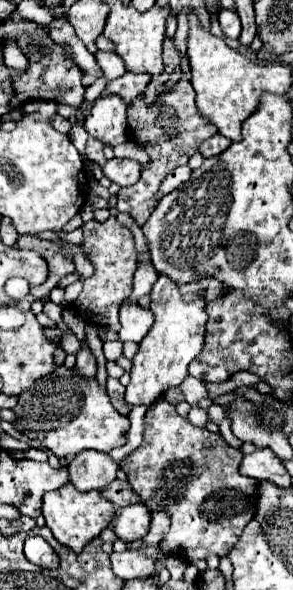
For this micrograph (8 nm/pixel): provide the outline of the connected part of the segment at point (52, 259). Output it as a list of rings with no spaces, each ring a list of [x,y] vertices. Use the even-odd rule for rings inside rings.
[[[18,235],[18,241],[16,241],[16,247],[18,249],[32,249],[36,251],[38,255],[42,255],[50,267],[50,275],[48,275],[48,281],[40,287],[34,287],[30,293],[36,297],[36,299],[46,299],[50,295],[50,291],[58,285],[58,281],[70,273],[74,273],[74,263],[70,259],[64,257],[62,249],[52,243],[52,241],[46,241],[46,239],[40,239],[36,235]]]

